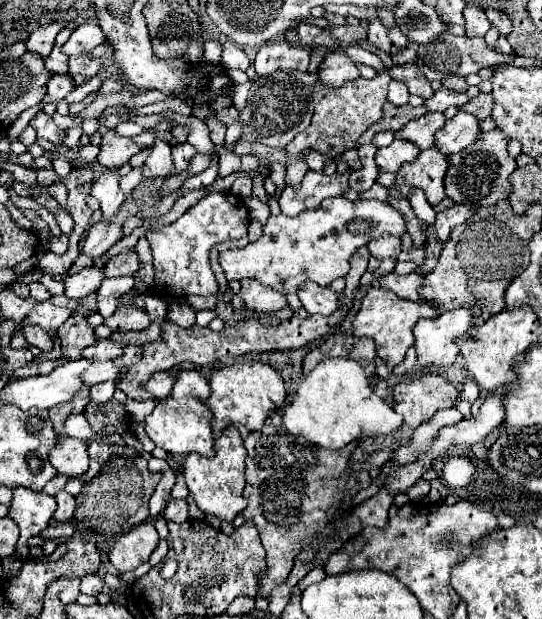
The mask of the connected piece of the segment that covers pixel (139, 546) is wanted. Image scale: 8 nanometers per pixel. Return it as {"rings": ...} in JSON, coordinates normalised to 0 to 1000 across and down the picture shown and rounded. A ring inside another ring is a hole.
{"rings":[[[262,843],[251,853],[244,853],[240,859],[225,863],[207,879],[199,901],[210,911],[210,918],[221,921],[221,927],[240,924],[240,921],[255,918],[258,911],[273,908],[277,895],[292,882],[292,872],[295,872],[295,866],[292,866],[284,847]]]}

